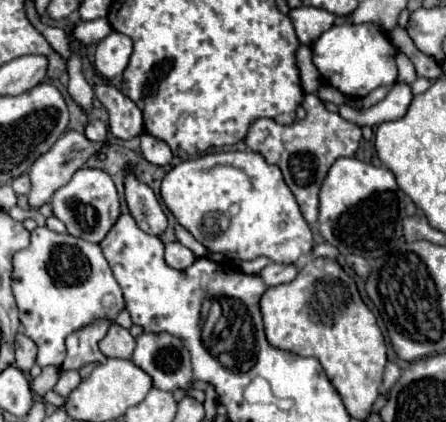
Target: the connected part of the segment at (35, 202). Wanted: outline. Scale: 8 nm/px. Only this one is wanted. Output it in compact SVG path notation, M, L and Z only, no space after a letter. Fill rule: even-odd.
M67 131L63 137L57 139L57 143L53 145L53 149L49 149L49 153L43 153L41 157L37 157L37 161L31 165L29 169L29 177L31 177L31 193L29 193L29 203L31 207L41 207L45 201L51 199L51 195L63 187L71 175L83 167L83 163L93 157L95 153L99 153L99 149L103 147L103 143L93 143L83 139L81 133L77 131Z

